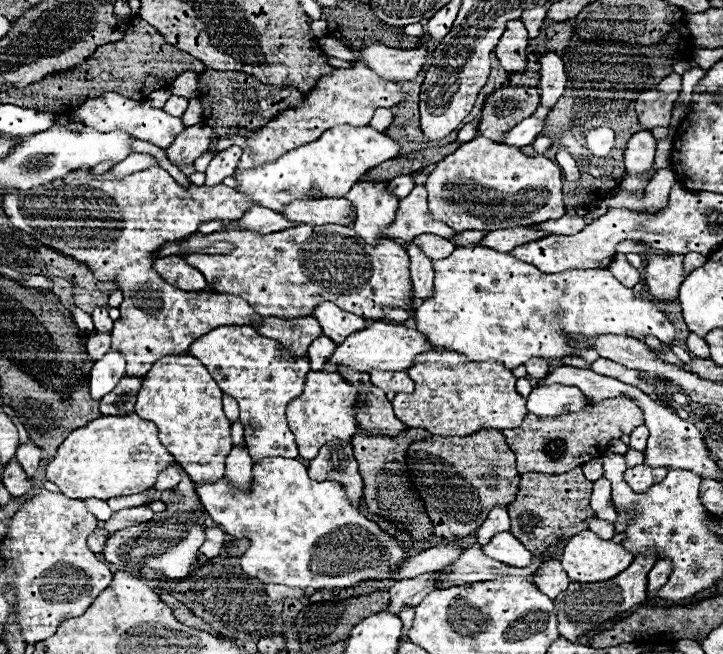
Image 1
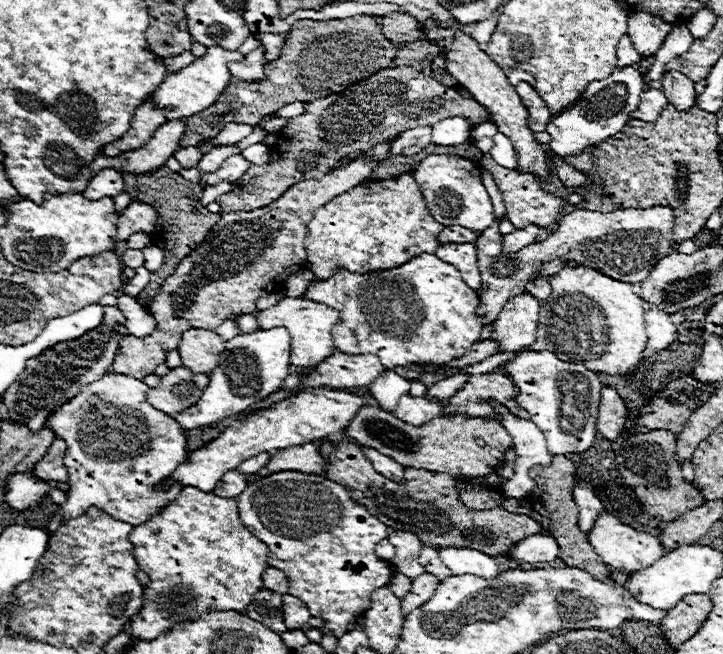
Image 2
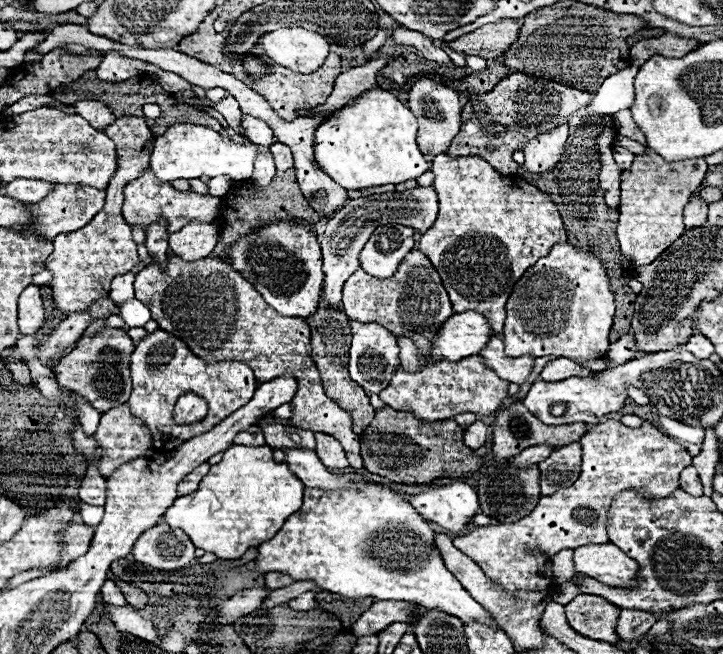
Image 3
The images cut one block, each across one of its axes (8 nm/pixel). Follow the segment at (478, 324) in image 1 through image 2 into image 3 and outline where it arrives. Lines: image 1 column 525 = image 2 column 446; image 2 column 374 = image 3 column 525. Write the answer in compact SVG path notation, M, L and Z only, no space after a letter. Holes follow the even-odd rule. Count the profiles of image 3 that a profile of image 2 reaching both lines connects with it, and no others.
M556 244L548 256L540 258L524 276L514 284L514 290L506 302L506 322L502 332L504 350L510 358L518 356L564 356L582 364L586 360L598 360L606 356L608 334L614 318L614 292L608 282L608 274L600 258L592 252L584 252L572 244Z

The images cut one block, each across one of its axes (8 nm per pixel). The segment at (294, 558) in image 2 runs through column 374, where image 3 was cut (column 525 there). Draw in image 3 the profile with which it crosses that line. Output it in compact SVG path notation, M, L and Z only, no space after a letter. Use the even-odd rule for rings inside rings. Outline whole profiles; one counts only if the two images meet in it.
M606 418L602 424L592 426L584 438L580 438L582 446L582 472L576 484L572 484L566 490L556 492L554 496L542 496L536 510L528 514L528 518L522 518L520 522L512 524L496 524L496 526L478 526L470 530L464 536L454 538L454 546L470 556L482 570L504 586L508 592L516 590L552 590L554 588L554 576L552 576L552 556L564 548L578 548L584 544L606 544L606 512L612 502L612 498L628 488L634 488L642 492L646 498L666 498L672 494L672 490L678 488L678 476L680 472L692 464L692 456L674 440L664 436L652 422L642 422L638 428L628 428L620 420ZM524 548L542 548L536 554L528 554Z

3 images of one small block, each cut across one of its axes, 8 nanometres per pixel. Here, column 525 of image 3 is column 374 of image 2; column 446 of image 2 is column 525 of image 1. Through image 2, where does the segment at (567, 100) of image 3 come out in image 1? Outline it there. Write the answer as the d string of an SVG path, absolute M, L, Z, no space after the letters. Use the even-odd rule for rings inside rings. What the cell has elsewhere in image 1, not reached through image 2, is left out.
M504 86L496 90L482 108L478 134L496 142L502 140L506 132L516 126L516 122L522 122L524 118L528 118L528 114L536 112L538 102L538 88Z

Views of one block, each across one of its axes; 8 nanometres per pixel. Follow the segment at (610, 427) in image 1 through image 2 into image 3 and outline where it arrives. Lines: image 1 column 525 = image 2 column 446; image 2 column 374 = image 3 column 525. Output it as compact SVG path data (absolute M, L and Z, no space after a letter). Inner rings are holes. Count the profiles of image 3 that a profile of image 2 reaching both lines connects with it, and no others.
M520 402L512 404L510 408L504 408L496 414L494 418L494 442L492 442L492 450L496 454L496 458L512 458L516 454L520 454L522 450L536 446L536 444L550 444L554 448L560 446L568 446L572 442L578 442L588 428L584 424L576 424L576 426L544 426L534 414L530 414Z

